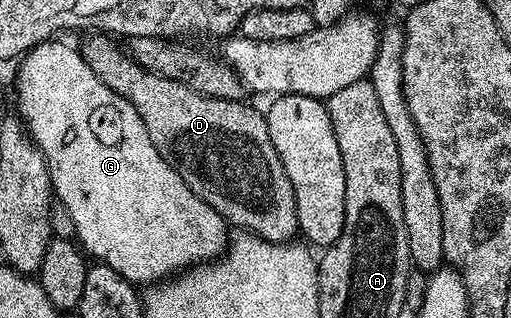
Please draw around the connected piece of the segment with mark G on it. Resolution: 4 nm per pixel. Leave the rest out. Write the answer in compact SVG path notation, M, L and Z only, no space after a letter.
M59 41L39 43L36 47L31 48L26 55L22 56L21 62L18 64L20 67L19 108L17 108L17 114L23 120L23 126L27 128L31 139L39 146L41 153L47 159L54 198L61 205L65 205L71 223L75 227L74 238L81 244L82 250L92 260L104 263L107 267L112 267L114 271L121 273L121 277L125 277L136 285L157 283L198 264L220 258L223 252L227 250L229 242L229 234L227 235L229 224L227 220L222 219L212 207L205 205L205 201L201 201L201 197L197 197L197 193L193 193L193 189L189 189L189 185L185 185L185 181L181 176L159 156L153 141L149 141L149 133L145 133L145 121L141 121L141 117L137 117L137 109L133 109L133 105L129 105L129 101L125 101L120 95L113 93L113 89L109 89L109 85L102 83L97 77L97 73L93 73L93 69L89 69L89 65L76 48L74 51L67 43L55 42Z

